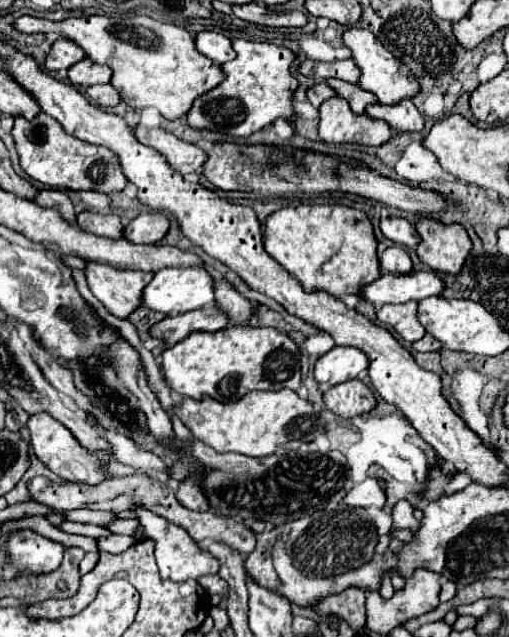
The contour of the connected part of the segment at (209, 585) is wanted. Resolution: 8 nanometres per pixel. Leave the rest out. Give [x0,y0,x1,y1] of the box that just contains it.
[198,574,228,596]

